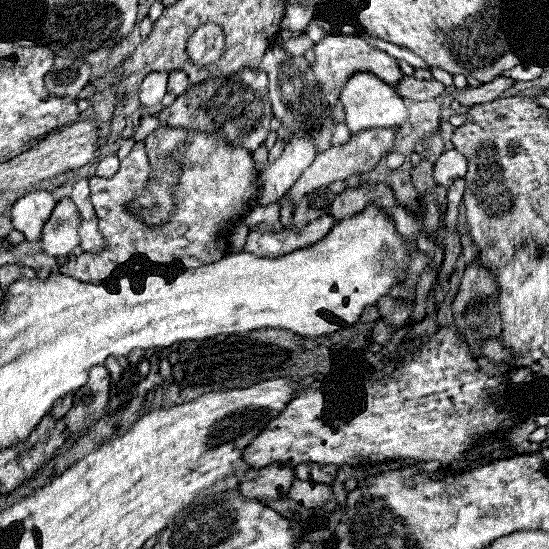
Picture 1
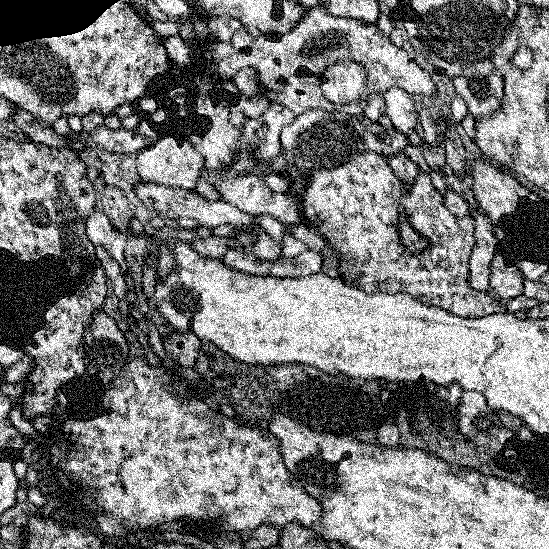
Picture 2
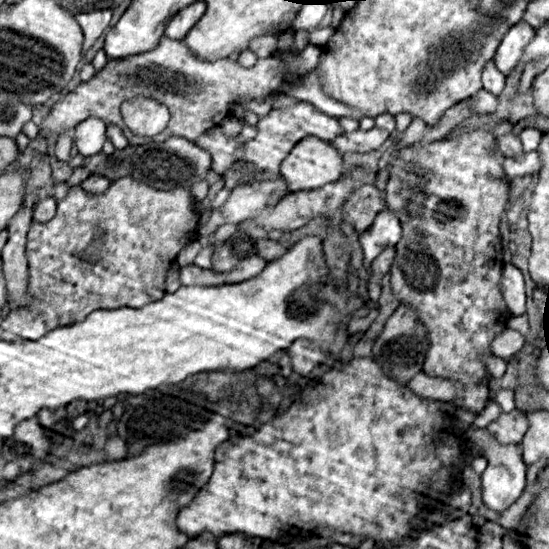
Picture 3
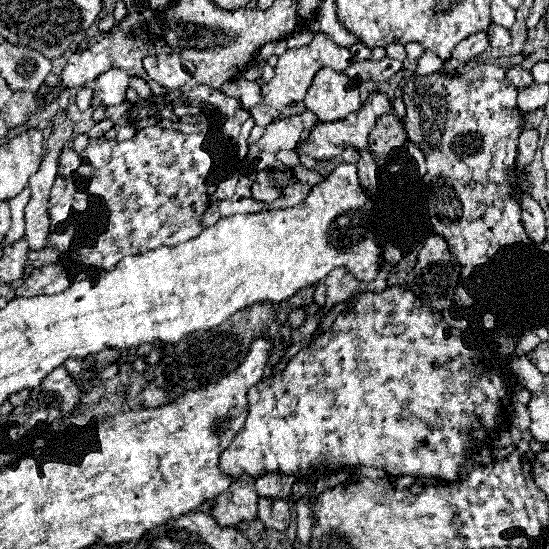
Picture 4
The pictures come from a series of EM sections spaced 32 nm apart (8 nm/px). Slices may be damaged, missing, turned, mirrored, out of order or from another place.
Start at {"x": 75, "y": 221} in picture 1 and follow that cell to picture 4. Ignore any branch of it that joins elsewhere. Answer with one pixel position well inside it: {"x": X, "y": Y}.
{"x": 13, "y": 260}

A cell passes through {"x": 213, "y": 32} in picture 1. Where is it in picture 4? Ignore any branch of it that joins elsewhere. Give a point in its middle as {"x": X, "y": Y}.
{"x": 170, "y": 72}

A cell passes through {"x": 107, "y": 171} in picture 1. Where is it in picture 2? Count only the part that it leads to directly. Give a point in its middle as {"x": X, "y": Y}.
{"x": 457, "y": 206}

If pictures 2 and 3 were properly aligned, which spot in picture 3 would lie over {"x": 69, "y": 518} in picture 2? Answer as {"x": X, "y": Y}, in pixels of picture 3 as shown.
{"x": 429, "y": 518}

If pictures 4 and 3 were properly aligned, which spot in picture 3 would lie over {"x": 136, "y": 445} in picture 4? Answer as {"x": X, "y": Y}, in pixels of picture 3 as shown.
{"x": 100, "y": 498}

